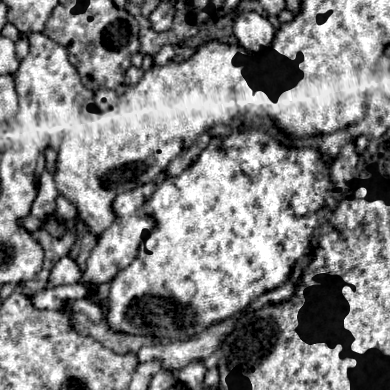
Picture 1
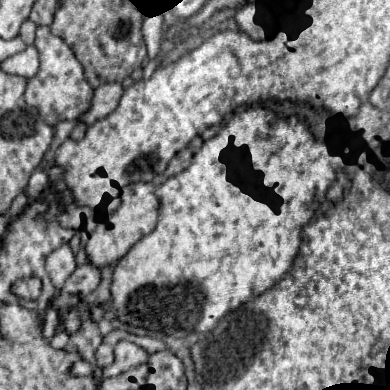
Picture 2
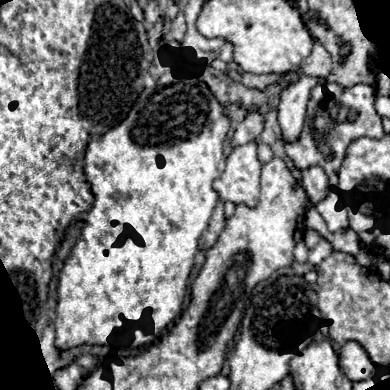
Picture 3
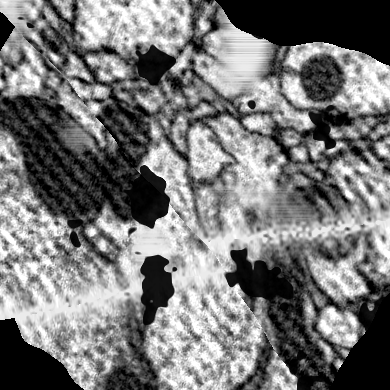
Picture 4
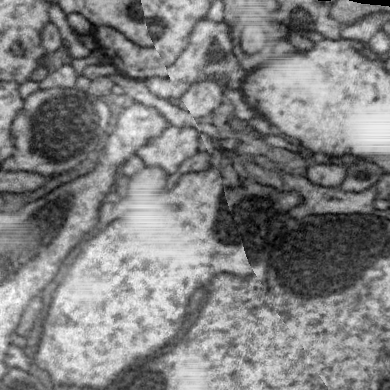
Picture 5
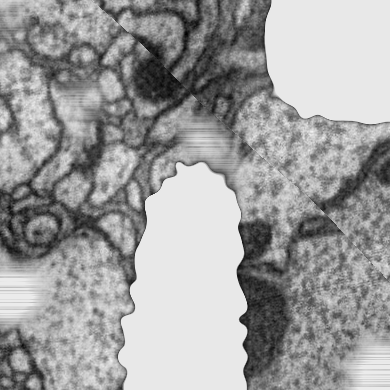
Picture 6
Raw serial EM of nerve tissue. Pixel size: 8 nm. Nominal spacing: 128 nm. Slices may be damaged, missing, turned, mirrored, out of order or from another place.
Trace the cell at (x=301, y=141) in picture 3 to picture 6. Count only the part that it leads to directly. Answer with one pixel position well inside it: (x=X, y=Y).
(x=82, y=131)

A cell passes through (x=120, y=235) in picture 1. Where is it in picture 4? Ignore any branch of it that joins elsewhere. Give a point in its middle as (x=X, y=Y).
(x=205, y=159)

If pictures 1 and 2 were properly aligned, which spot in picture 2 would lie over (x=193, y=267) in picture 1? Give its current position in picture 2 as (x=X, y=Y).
(x=184, y=269)

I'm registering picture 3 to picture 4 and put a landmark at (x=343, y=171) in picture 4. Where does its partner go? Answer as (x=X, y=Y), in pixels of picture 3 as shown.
(x=338, y=284)

